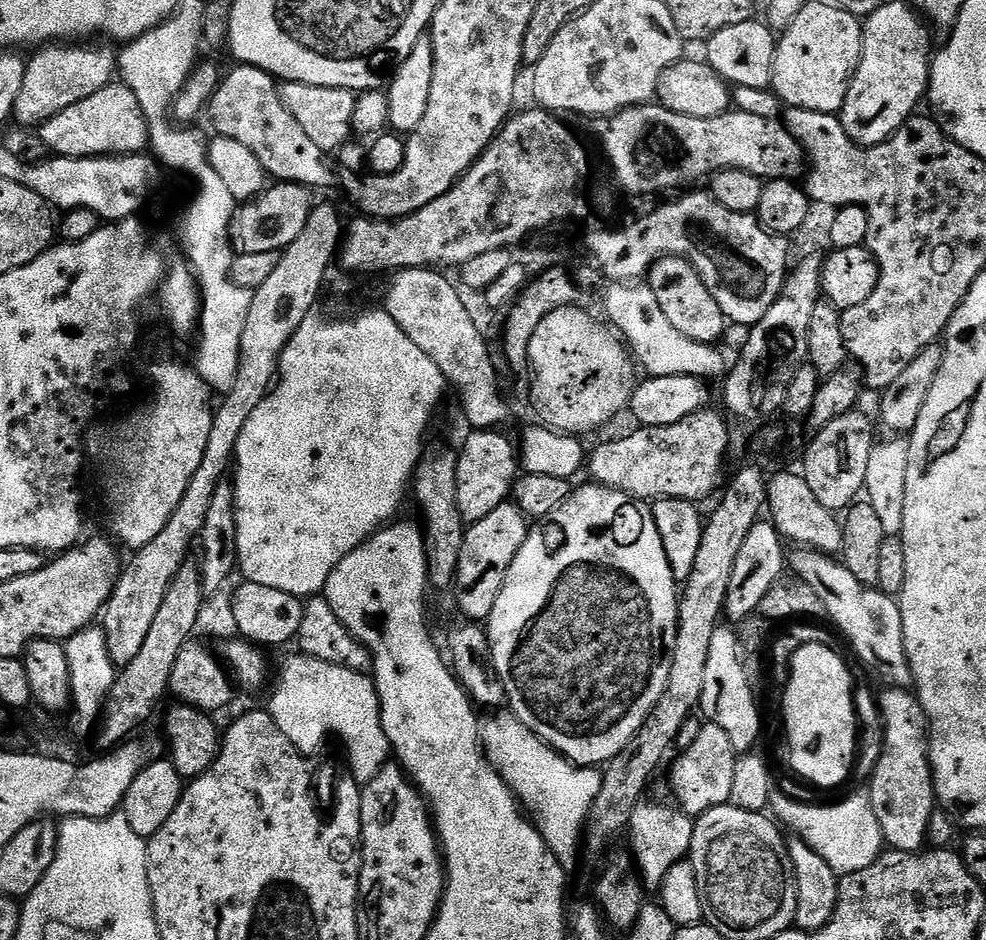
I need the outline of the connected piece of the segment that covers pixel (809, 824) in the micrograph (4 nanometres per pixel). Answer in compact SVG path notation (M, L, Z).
M777 795L774 800L774 812L781 825L789 824L795 835L806 841L810 847L840 876L849 876L858 870L866 870L882 854L885 847L884 835L874 818L872 803L867 795L852 796L841 804L832 804L829 808L811 808L808 804L799 804L788 796Z

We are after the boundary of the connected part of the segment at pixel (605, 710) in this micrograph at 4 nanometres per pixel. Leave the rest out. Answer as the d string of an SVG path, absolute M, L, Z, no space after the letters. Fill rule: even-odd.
M588 482L585 488L577 487L565 504L558 506L554 514L539 521L529 531L526 542L522 542L522 550L514 554L514 562L510 562L510 570L506 570L506 582L502 582L498 602L494 602L494 610L486 621L492 665L495 666L496 676L504 687L511 715L517 716L534 735L543 738L555 752L560 752L573 764L581 768L607 766L615 756L622 754L630 738L634 738L634 734L642 730L642 722L650 718L650 710L658 706L658 698L662 698L666 682L670 682L676 620L679 616L678 581L674 578L672 567L666 558L662 534L658 534L658 526L654 526L651 507L644 502L630 502L630 497L625 492L603 488L595 482Z

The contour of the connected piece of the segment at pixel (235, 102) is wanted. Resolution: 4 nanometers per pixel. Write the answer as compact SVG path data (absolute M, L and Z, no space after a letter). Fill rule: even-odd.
M249 64L236 66L229 76L227 73L221 79L220 84L216 87L216 93L208 102L206 116L212 119L213 133L216 136L234 138L234 142L242 142L242 146L247 146L254 154L254 158L262 162L265 173L273 181L302 184L312 190L320 188L328 176L328 168L324 165L326 154L321 148L314 146L310 138L306 138L306 130L298 126L298 118L294 118L291 107L286 103L285 97L284 100L280 97L280 92L276 87L278 87L278 81L269 72L264 72Z

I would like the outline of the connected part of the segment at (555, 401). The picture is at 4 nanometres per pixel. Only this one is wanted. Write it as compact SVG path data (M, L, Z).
M580 306L559 308L538 322L534 338L530 338L528 366L532 376L532 404L537 414L547 427L565 434L596 432L603 424L610 423L623 408L625 411L631 405L632 391L638 383L637 369L625 341L611 327L603 328Z

